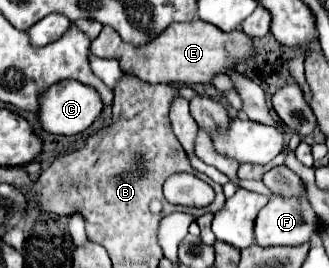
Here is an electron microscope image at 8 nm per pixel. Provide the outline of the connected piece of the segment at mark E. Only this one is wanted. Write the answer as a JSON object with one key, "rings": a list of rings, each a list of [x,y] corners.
{"rings":[[[191,20],[183,24],[167,26],[159,38],[155,36],[145,46],[125,42],[111,26],[103,26],[101,34],[91,42],[91,50],[99,58],[115,58],[123,72],[133,74],[151,84],[209,84],[217,72],[225,72],[239,60],[253,54],[251,38],[241,30],[223,32],[203,20]]]}

